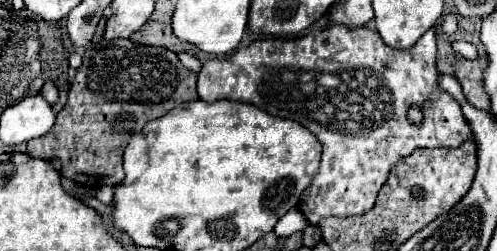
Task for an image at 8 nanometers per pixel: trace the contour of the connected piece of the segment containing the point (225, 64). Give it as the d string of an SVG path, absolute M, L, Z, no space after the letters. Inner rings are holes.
M333 25L333 27L327 27L323 31L313 31L313 33L305 35L305 37L299 37L299 39L259 39L259 41L253 41L249 47L235 49L233 55L227 55L223 59L209 59L209 61L205 61L205 65L203 65L201 73L199 73L197 91L199 91L199 99L203 99L207 103L213 103L213 101L219 101L219 99L229 99L229 101L239 101L239 103L251 103L251 105L255 105L255 107L259 107L259 109L263 109L263 111L267 111L267 113L271 113L275 117L297 121L303 127L307 127L319 139L319 143L323 145L321 165L319 165L319 171L315 173L315 177L311 179L311 185L303 191L303 203L305 205L299 207L303 211L307 223L317 225L319 219L329 217L329 215L351 217L351 215L363 215L363 213L367 213L375 205L377 193L383 187L383 183L387 181L391 167L397 161L401 161L403 157L411 155L413 149L417 149L417 147L459 147L465 141L475 141L475 135L471 133L471 125L465 119L463 111L459 109L459 103L455 99L451 99L445 89L439 89L439 71L437 71L437 65L435 65L435 53L437 53L437 47L435 47L435 31L433 29L429 29L411 49L395 51L395 49L387 47L383 43L383 39L379 37L379 33L373 31L373 29L369 29L369 27L345 29L343 25ZM413 105L419 107L421 113L423 113L421 125L413 125L409 121L409 117L407 117L407 111Z

